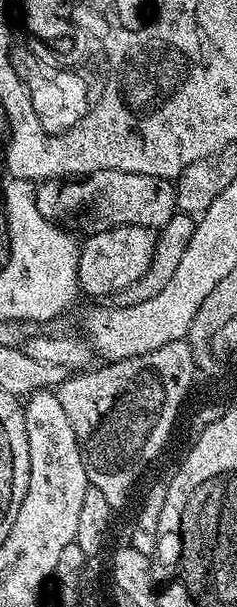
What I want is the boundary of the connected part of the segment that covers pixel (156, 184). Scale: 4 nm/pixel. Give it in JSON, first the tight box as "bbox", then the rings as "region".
{"bbox":[34,169,176,235],"region":[[[113,169],[77,173],[74,177],[50,177],[37,186],[34,202],[40,213],[53,224],[61,225],[66,231],[79,229],[82,235],[125,225],[158,231],[174,218],[176,189],[165,177]]]}

